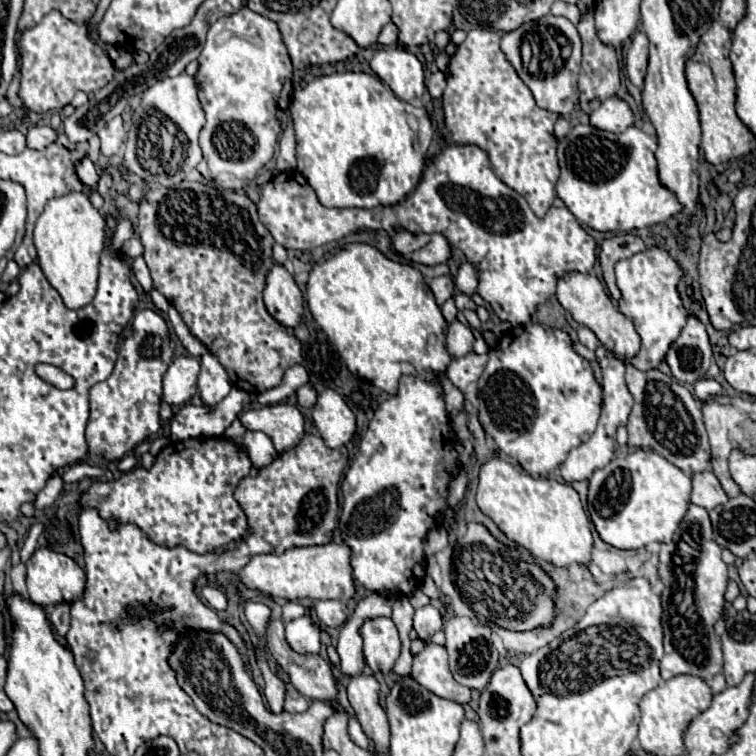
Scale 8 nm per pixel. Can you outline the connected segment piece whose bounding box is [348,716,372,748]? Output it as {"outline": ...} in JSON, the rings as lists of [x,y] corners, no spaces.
{"outline":[[[350,716],[350,722],[348,722],[348,734],[350,734],[352,742],[358,744],[360,748],[368,748],[368,746],[372,744],[370,738],[364,734],[364,730],[362,730],[362,726],[360,726],[360,722],[358,722],[356,716]]]}

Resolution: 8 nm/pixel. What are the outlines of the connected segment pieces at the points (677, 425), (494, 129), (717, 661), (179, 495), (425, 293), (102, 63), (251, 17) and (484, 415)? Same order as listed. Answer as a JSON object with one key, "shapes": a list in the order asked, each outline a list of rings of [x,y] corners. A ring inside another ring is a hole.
{"shapes":[[[[626,364],[626,384],[634,396],[632,414],[626,424],[628,442],[634,448],[644,448],[660,454],[688,476],[710,470],[708,436],[702,424],[700,404],[694,400],[694,396],[676,380],[672,392],[672,376],[662,374],[660,370],[642,372],[632,364]]],[[[476,28],[468,32],[466,40],[450,58],[446,80],[448,88],[442,102],[448,142],[484,148],[496,176],[526,198],[532,212],[542,218],[556,198],[554,186],[560,176],[556,158],[558,142],[552,132],[558,116],[534,102],[530,88],[518,78],[502,54],[500,34],[492,30]]],[[[690,504],[684,520],[670,544],[662,544],[658,576],[664,584],[662,590],[662,628],[664,628],[664,658],[660,672],[664,680],[678,674],[692,674],[710,682],[722,672],[722,650],[716,638],[714,624],[722,616],[724,582],[728,582],[728,568],[724,580],[724,562],[720,558],[722,548],[716,544],[708,512],[702,506]]],[[[196,438],[186,442],[172,442],[170,446],[160,450],[150,470],[136,466],[134,470],[124,472],[114,482],[94,482],[82,496],[80,508],[88,506],[96,508],[100,516],[106,518],[112,526],[116,522],[132,522],[158,544],[166,546],[182,544],[196,554],[208,554],[226,546],[228,542],[240,540],[248,530],[246,516],[238,506],[238,502],[234,500],[232,492],[236,484],[248,474],[250,468],[252,464],[248,454],[228,438]]],[[[348,244],[330,258],[316,262],[308,276],[306,302],[316,324],[334,344],[348,370],[374,382],[388,394],[396,394],[402,374],[426,378],[434,372],[446,372],[446,366],[450,364],[450,354],[444,346],[448,324],[420,270],[410,264],[400,264],[386,258],[378,248],[370,244]],[[430,336],[436,338],[434,344],[428,342]]],[[[52,10],[40,24],[22,32],[22,70],[20,70],[20,98],[32,112],[54,112],[72,102],[78,90],[94,92],[114,78],[114,64],[104,50],[92,42],[86,24],[66,20],[58,10]]],[[[244,6],[238,14],[222,16],[210,26],[198,64],[198,98],[206,112],[200,148],[208,170],[212,178],[226,172],[254,180],[274,156],[282,132],[280,100],[286,100],[284,108],[288,108],[292,94],[292,62],[280,30],[272,20]]],[[[528,324],[512,328],[500,342],[490,348],[490,360],[478,380],[480,424],[486,434],[494,438],[498,450],[518,460],[530,476],[546,476],[550,470],[566,460],[566,454],[590,440],[596,430],[602,406],[602,388],[594,378],[590,362],[572,350],[570,336],[564,330],[542,328],[540,324]]]]}

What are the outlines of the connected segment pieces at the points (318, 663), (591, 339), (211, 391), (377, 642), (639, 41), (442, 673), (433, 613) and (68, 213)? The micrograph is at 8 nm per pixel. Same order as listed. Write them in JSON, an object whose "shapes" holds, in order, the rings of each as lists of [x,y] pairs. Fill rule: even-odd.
{"shapes":[[[[270,620],[268,630],[266,630],[266,644],[268,644],[270,654],[272,654],[274,660],[278,662],[278,666],[280,666],[284,672],[288,672],[292,686],[294,686],[302,696],[312,698],[312,700],[322,700],[322,702],[326,702],[326,700],[332,702],[332,700],[338,698],[338,688],[340,688],[340,684],[338,684],[338,680],[334,678],[330,664],[328,664],[320,654],[296,654],[296,652],[288,646],[288,642],[286,642],[286,638],[284,638],[284,624],[282,624],[282,620]]],[[[578,328],[578,340],[580,344],[584,344],[588,350],[596,350],[600,346],[598,338],[594,336],[594,332],[590,332],[588,328]]],[[[210,352],[204,354],[200,362],[202,362],[202,370],[198,376],[198,392],[200,392],[202,404],[206,408],[214,408],[230,392],[232,386],[228,382],[226,370],[222,368],[222,364],[214,354]]],[[[392,618],[366,620],[362,626],[364,658],[372,672],[388,674],[400,656],[400,638]]],[[[636,32],[632,36],[632,44],[626,54],[626,76],[638,88],[642,88],[644,84],[646,66],[648,66],[648,38],[644,32]]],[[[428,642],[426,648],[414,656],[412,678],[440,698],[454,700],[458,704],[470,702],[470,688],[458,684],[448,670],[448,654],[444,646]]],[[[432,604],[418,608],[414,614],[414,630],[422,640],[430,640],[438,630],[442,630],[442,614]]],[[[68,192],[60,198],[52,198],[50,202],[46,202],[46,208],[34,226],[34,246],[38,250],[38,264],[42,272],[46,274],[48,282],[58,290],[64,304],[72,310],[90,304],[98,286],[98,260],[104,248],[104,218],[92,206],[86,192]]]]}

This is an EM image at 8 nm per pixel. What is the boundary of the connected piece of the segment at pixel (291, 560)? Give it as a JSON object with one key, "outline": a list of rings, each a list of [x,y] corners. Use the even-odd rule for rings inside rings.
{"outline":[[[324,544],[290,548],[284,554],[258,554],[242,570],[240,578],[248,588],[256,588],[264,594],[278,596],[284,600],[342,600],[348,602],[356,594],[356,582],[350,566],[350,546],[346,544]]]}

